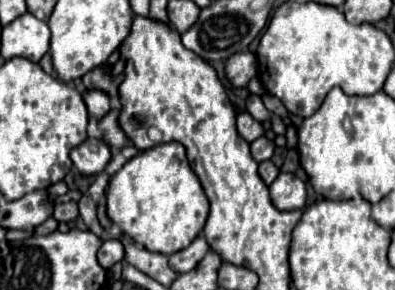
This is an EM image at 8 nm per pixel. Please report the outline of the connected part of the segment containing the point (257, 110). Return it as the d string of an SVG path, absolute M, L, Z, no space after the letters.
M249 96L249 100L247 100L247 110L249 110L249 114L255 118L255 120L259 120L259 122L267 122L269 118L271 118L271 114L267 112L267 108L263 106L263 102L261 102L261 96Z

